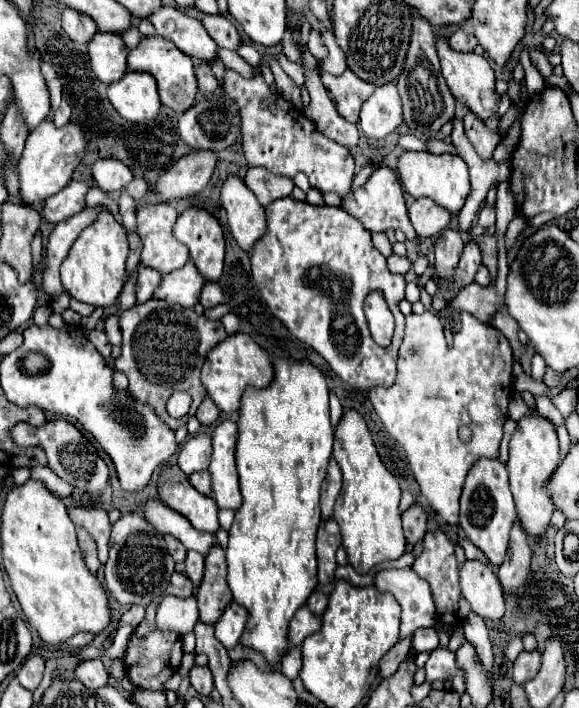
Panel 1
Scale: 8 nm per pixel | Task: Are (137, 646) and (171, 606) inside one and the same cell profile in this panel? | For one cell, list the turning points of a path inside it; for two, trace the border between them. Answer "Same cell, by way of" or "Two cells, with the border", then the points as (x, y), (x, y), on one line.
Two cells, with the border (159, 601), (155, 616), (156, 627), (161, 632), (171, 631), (180, 633), (180, 635), (182, 636)

